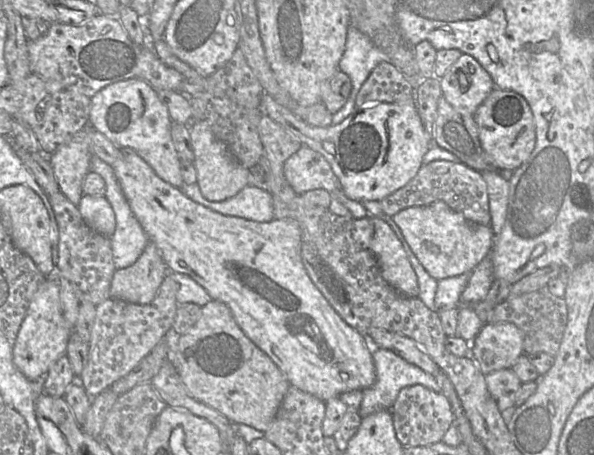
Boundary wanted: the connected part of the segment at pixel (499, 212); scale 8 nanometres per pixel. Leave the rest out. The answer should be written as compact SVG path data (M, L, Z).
M489 170L481 174L487 186L490 227L497 236L506 220L509 183L497 170Z

